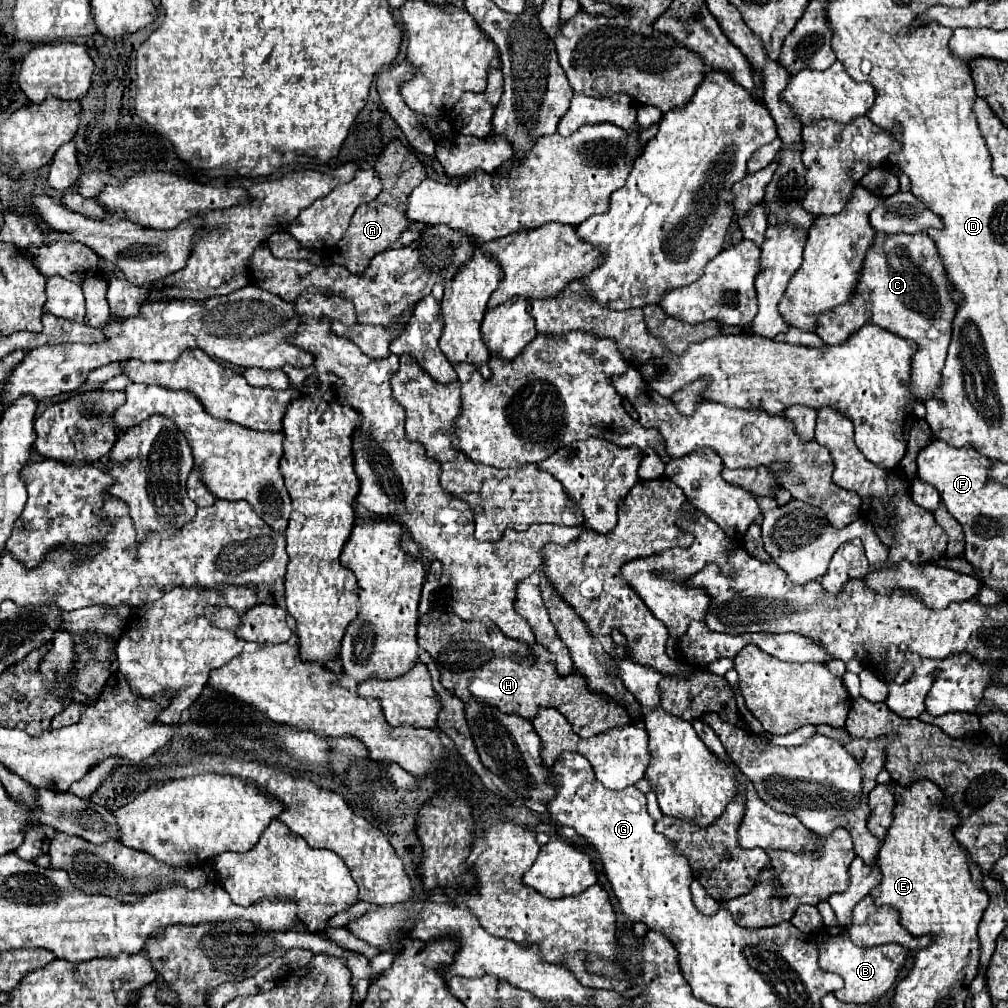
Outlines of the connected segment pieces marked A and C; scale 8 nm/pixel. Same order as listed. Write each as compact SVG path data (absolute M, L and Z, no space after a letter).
M398 140L388 144L388 148L378 158L374 170L378 172L382 180L381 193L371 202L357 208L352 216L350 228L346 230L344 238L332 248L332 254L330 254L332 264L344 266L352 274L364 274L370 260L376 254L384 252L390 244L394 244L400 238L400 234L408 228L410 220L406 218L406 198L412 192L412 188L418 186L422 178L426 178L426 170L420 164L420 160L414 156L412 150L408 150Z
M926 232L920 234L876 234L876 240L872 248L866 254L858 288L854 294L854 300L850 304L842 304L832 308L830 312L822 314L822 320L818 320L818 336L824 340L828 346L838 346L848 340L848 336L854 334L854 330L860 330L864 324L876 324L908 342L916 342L918 350L912 356L912 374L910 374L910 392L914 394L916 400L926 402L930 398L936 398L942 386L942 368L952 336L952 320L956 316L958 306L952 300L950 294L950 282L946 278L944 264L940 260L940 254L930 240Z

